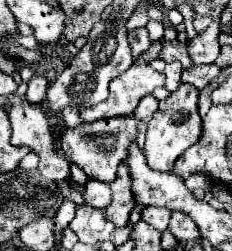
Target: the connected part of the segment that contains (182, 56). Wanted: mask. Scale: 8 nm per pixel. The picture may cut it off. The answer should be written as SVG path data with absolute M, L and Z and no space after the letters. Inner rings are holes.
M173 40L173 42L165 42L163 44L163 50L159 54L165 62L181 62L183 68L191 68L193 66L193 60L187 52L187 42L179 42L179 40Z

